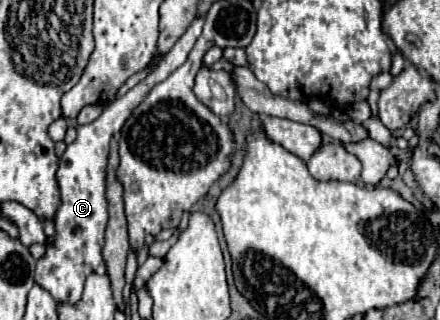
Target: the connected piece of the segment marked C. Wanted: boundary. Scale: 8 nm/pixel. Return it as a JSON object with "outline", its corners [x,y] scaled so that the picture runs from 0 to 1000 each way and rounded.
{"outline":[[[448,53],[430,91],[411,109],[411,122],[393,141],[393,153],[375,172],[375,184],[302,278],[293,278],[275,309],[257,316],[248,334],[234,341],[234,353],[198,391],[175,397],[175,434],[152,453],[148,478],[134,497],[130,528],[130,578],[139,603],[139,641],[120,678],[125,697],[125,734],[102,747],[102,797],[84,809],[84,847],[80,878],[107,903],[120,934],[130,941],[157,941],[175,947],[189,916],[189,891],[202,853],[220,841],[220,828],[234,816],[230,778],[234,778],[234,728],[243,703],[243,634],[239,634],[239,522],[248,491],[248,434],[266,403],[280,397],[289,366],[302,353],[302,341],[330,309],[330,297],[366,253],[375,253],[402,209],[411,209],[443,141],[448,116],[461,91],[461,59]]]}

